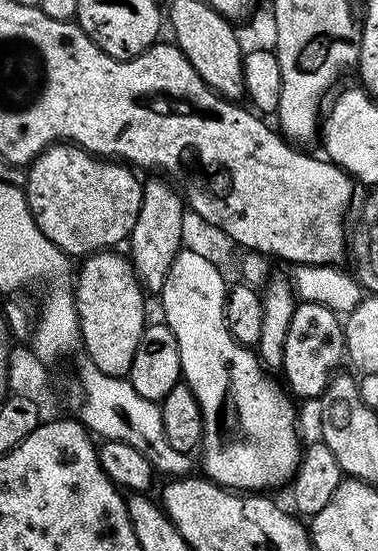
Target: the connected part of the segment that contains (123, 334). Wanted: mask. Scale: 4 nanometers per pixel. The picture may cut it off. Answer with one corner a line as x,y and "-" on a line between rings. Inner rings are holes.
112,249
103,250
88,255
81,266
81,271
75,274
75,297
77,300
77,322
81,326
80,341
85,342
88,361
99,368
99,372
110,374
116,378
128,375
131,360
135,356
135,348
139,348
139,336
143,336
147,325
145,319
146,291
133,270
133,263
124,253
114,252

